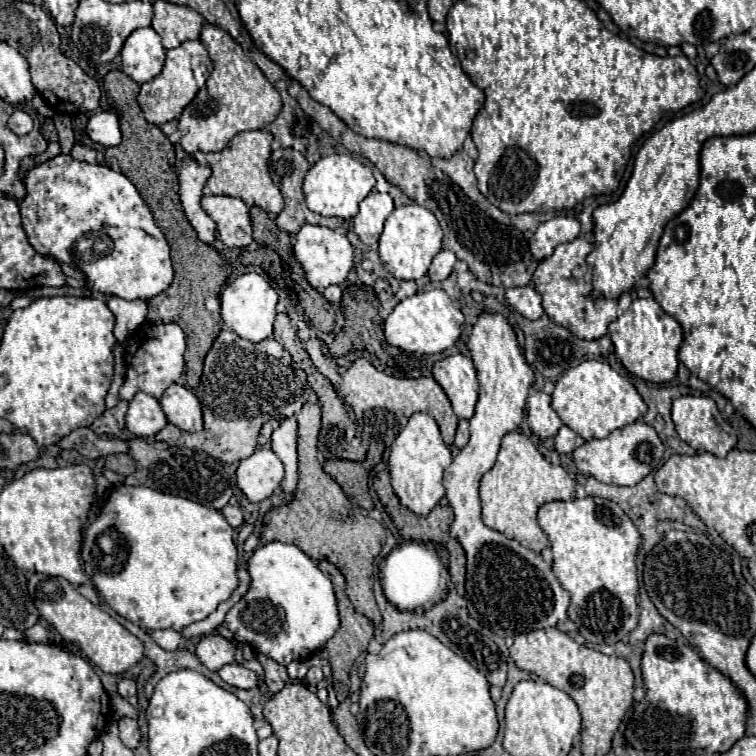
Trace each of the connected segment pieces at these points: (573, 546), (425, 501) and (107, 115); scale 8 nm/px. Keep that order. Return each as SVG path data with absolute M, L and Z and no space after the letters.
M604 498L548 502L538 510L538 524L548 534L554 552L554 574L570 592L570 620L592 644L616 644L638 624L636 556L642 534L624 510Z
M422 412L414 414L390 448L390 478L400 502L412 512L426 516L446 494L442 486L442 472L450 466L450 462L452 454L440 436L436 420Z
M98 112L90 116L86 134L90 136L92 142L102 144L102 146L118 146L122 142L118 116L114 112Z

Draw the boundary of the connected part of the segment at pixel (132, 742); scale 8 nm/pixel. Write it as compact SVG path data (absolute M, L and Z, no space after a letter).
M122 718L118 722L120 728L120 740L124 746L128 746L130 750L136 750L140 746L140 728L138 722L130 720L130 718Z

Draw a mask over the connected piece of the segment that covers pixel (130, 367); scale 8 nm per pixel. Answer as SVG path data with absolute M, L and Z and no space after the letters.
M144 324L126 342L126 380L120 388L120 398L132 400L136 392L144 392L160 400L164 390L174 384L184 372L184 332L178 324Z

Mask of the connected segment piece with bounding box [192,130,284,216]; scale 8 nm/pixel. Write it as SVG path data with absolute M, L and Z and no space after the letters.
M252 130L252 132L240 132L236 134L230 144L220 150L220 152L202 153L196 152L192 157L212 168L212 176L204 186L204 194L206 196L216 196L216 194L224 194L224 196L236 196L242 198L246 206L260 206L262 210L266 210L268 214L278 214L284 208L284 198L278 190L278 186L272 182L270 178L270 170L268 170L268 158L270 158L270 144L272 144L272 134L268 130Z

